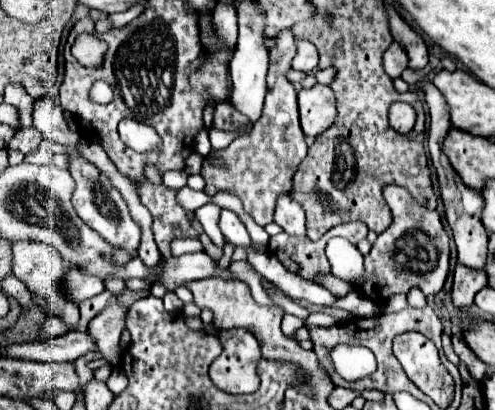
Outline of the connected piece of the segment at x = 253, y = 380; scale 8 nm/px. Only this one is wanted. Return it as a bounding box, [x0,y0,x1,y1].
[209,328,261,394]

